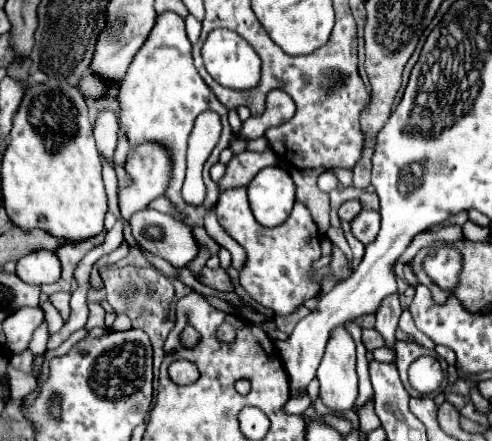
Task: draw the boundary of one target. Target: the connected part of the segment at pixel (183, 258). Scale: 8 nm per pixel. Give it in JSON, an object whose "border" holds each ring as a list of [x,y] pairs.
{"border":[[[144,208],[130,218],[130,226],[142,248],[176,268],[186,266],[198,254],[198,242],[192,230],[168,214]]]}

